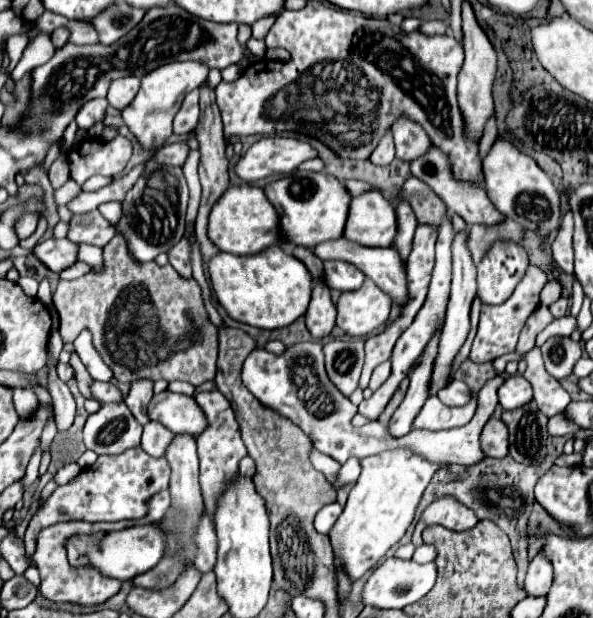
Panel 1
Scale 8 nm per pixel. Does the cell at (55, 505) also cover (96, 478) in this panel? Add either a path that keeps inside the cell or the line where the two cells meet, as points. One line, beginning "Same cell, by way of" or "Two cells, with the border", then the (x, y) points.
Same cell, by way of (74, 489)

